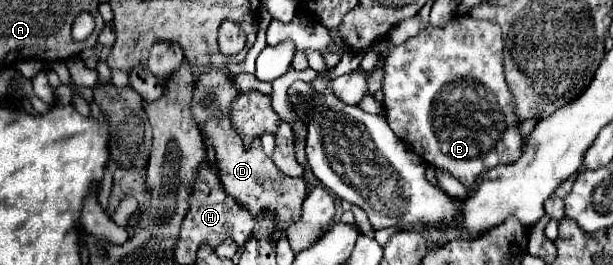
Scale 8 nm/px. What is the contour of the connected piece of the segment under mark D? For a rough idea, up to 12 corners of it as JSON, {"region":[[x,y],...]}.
{"region":[[222,70],[198,76],[192,114],[224,190],[254,216],[298,222],[304,178],[290,178],[230,122],[238,90]]}

